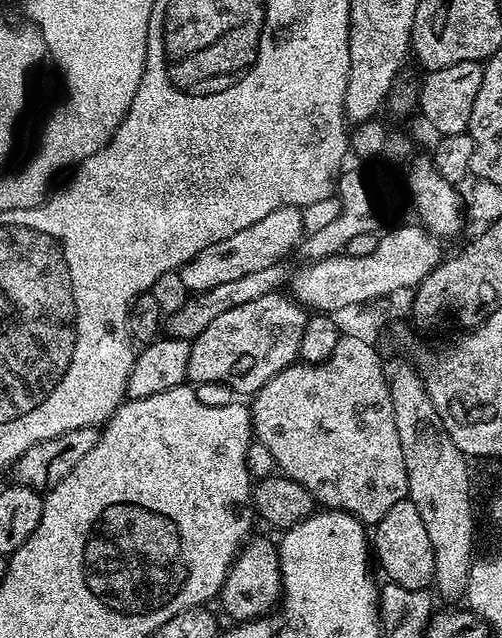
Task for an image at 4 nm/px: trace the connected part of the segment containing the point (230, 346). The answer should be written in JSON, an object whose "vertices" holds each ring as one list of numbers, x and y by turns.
{"vertices":[[282,290,235,306,213,319,208,328,192,340,188,377,195,380,195,385,223,384,234,392,256,393,273,376,280,374,280,370,299,359,307,319,307,309]]}

